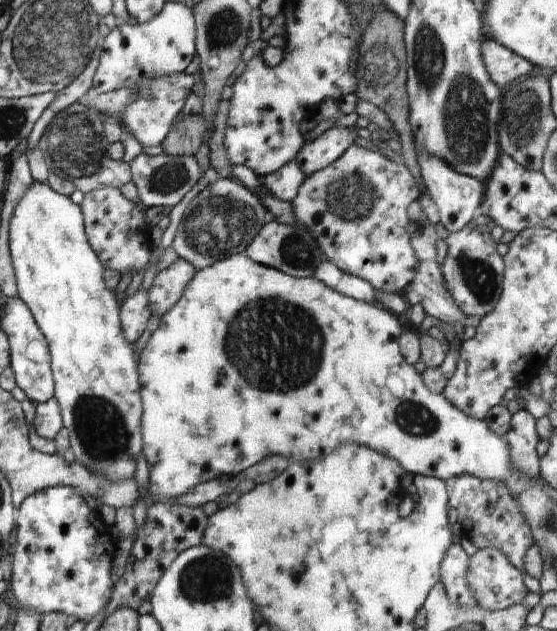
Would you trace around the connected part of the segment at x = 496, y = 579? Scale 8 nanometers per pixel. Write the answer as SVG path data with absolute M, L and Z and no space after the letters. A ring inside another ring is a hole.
M497 547L477 549L477 553L469 557L466 579L477 606L485 610L507 610L521 604L528 594L523 575L513 566L509 557Z

